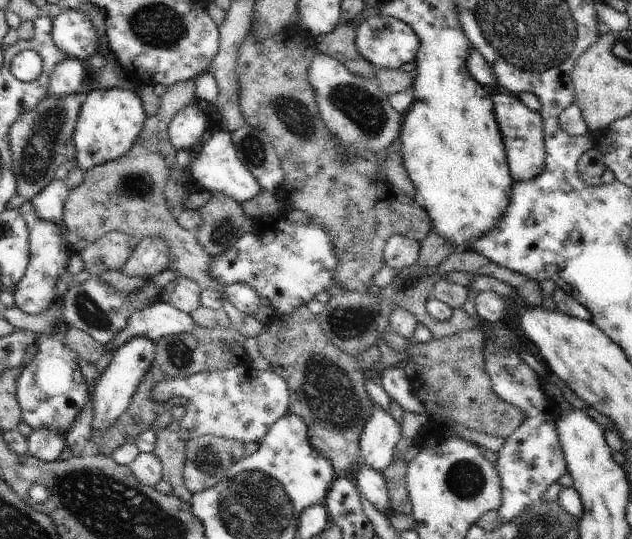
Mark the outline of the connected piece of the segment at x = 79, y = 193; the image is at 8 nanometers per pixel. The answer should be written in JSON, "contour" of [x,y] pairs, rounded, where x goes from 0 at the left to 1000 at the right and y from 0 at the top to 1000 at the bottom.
{"contour":[[[312,143],[294,150],[283,150],[267,161],[253,182],[255,189],[248,212],[229,221],[226,237],[214,258],[207,278],[191,293],[177,297],[165,306],[152,308],[133,321],[131,338],[108,356],[101,375],[101,419],[116,443],[131,443],[142,455],[161,438],[179,429],[226,445],[229,440],[247,440],[266,449],[267,490],[264,499],[283,503],[290,514],[304,516],[318,534],[347,536],[354,545],[354,566],[364,594],[364,605],[377,612],[388,627],[405,625],[418,603],[400,584],[388,583],[372,571],[358,555],[356,532],[337,521],[329,506],[329,494],[335,475],[315,453],[309,429],[293,427],[280,410],[280,397],[274,397],[263,369],[263,341],[269,321],[277,312],[280,289],[278,275],[266,254],[266,234],[274,217],[302,191],[312,187]]]}

